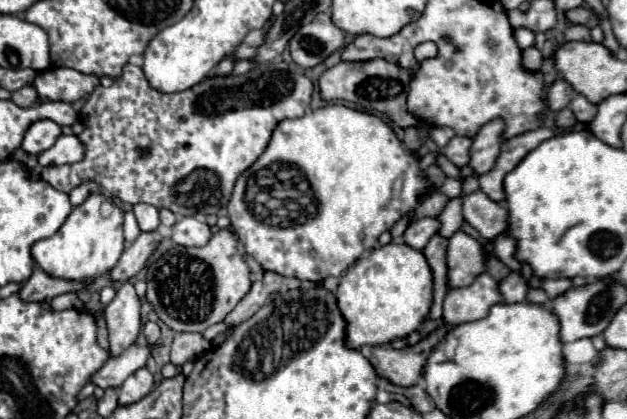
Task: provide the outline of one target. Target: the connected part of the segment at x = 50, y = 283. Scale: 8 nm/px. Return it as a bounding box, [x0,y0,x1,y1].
[18,267,86,301]

